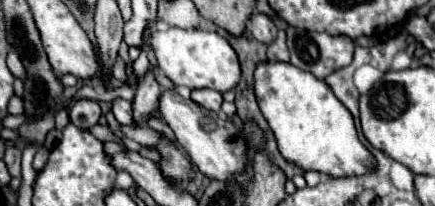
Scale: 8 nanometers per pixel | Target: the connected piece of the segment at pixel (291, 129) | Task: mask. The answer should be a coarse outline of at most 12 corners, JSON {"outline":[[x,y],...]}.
{"outline":[[260,63],[254,93],[282,157],[334,179],[374,155],[332,89]]}

